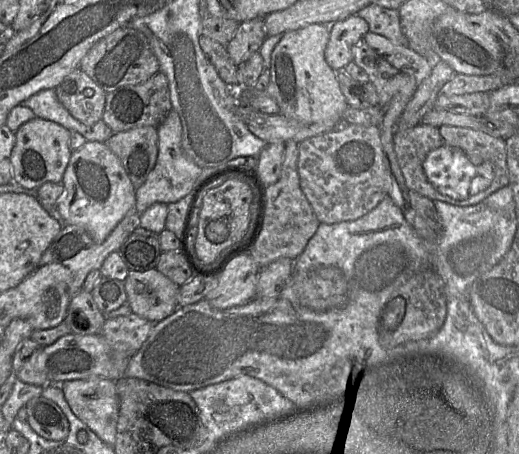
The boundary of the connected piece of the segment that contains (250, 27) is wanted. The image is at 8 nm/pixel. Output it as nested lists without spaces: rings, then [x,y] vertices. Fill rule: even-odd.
[[[264,17],[245,21],[240,24],[234,37],[226,44],[227,52],[238,66],[260,49],[266,37]]]

